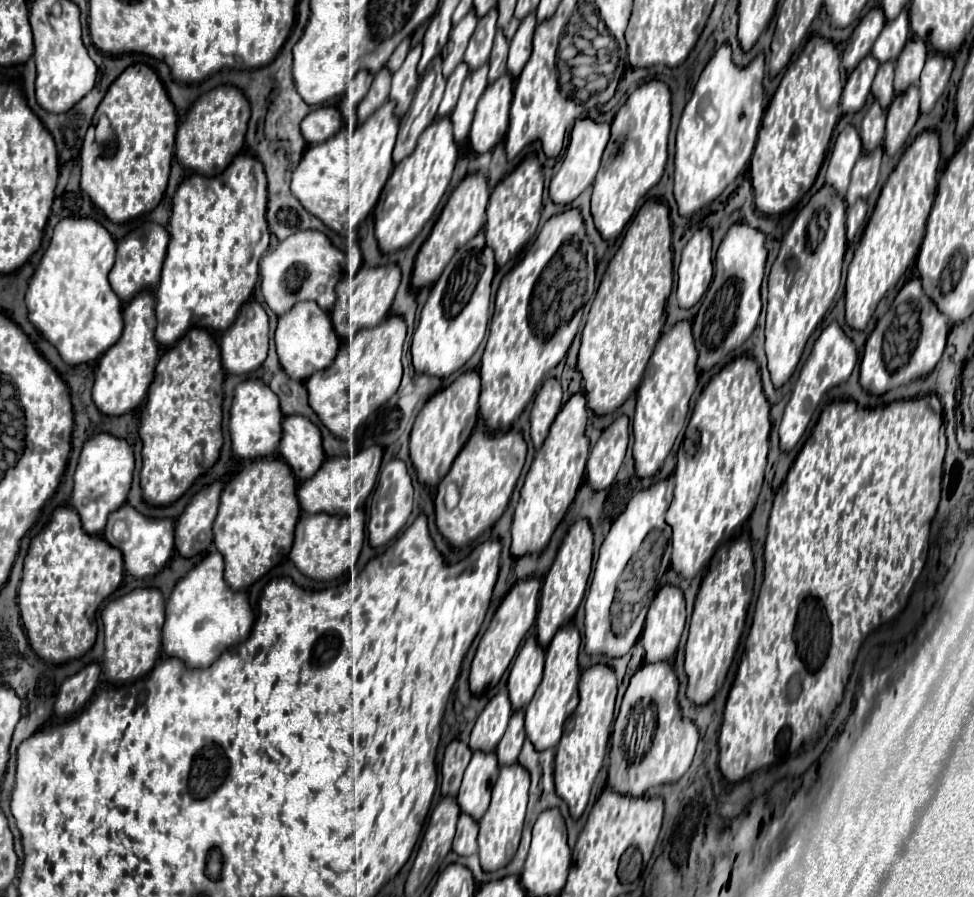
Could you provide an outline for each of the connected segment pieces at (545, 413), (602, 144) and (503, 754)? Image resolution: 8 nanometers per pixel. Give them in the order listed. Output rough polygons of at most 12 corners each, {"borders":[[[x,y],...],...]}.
{"borders":[[[556,378],[540,388],[532,412],[532,442],[542,448],[562,406]],[[578,120],[558,174],[556,204],[574,202],[596,178],[610,124]],[[524,710],[512,714],[496,748],[500,766],[516,764],[526,734]]]}

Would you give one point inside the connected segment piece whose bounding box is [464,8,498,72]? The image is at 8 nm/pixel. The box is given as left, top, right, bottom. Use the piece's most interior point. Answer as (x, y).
(478, 51)

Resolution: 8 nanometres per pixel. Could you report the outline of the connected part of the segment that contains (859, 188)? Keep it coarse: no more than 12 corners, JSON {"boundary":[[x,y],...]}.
{"boundary":[[882,148],[862,154],[846,194],[848,206],[878,184]]}

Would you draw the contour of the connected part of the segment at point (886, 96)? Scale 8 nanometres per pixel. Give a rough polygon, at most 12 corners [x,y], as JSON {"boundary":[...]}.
{"boundary":[[880,64],[872,94],[884,110],[894,100],[894,64]]}

